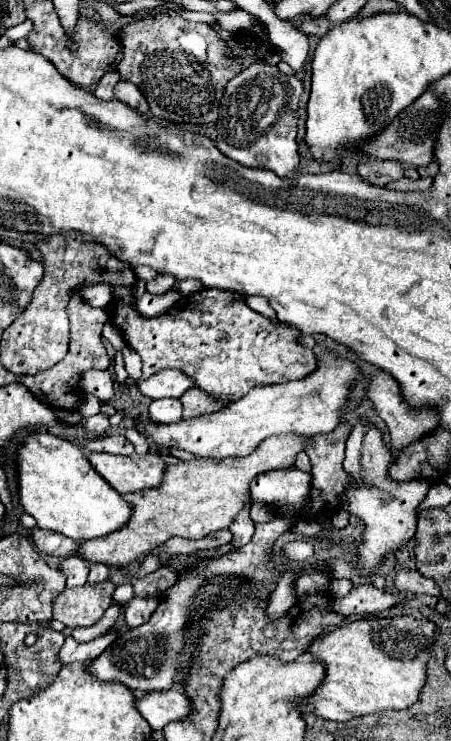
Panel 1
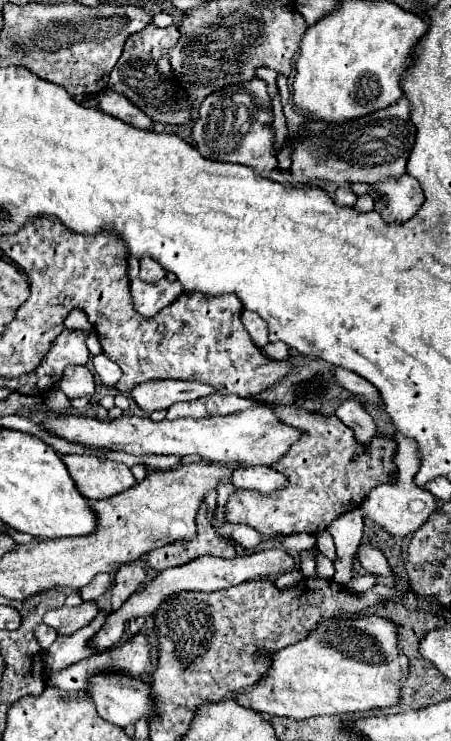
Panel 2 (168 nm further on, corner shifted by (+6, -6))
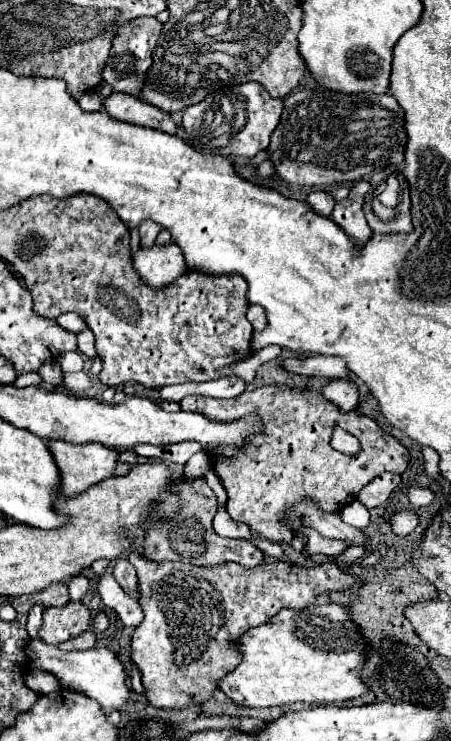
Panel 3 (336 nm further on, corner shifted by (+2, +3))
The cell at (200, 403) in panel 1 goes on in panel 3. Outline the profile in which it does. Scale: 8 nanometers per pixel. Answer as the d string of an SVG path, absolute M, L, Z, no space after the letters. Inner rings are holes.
M263 386L255 388L251 392L243 392L237 398L231 400L215 400L215 398L205 398L205 396L187 396L181 402L181 410L185 412L199 412L205 418L211 418L213 422L235 422L239 418L245 418L247 414L257 414L257 418L263 422L261 434L251 436L241 448L237 446L225 446L219 448L219 456L223 456L225 462L213 460L213 470L219 476L221 484L227 490L227 512L231 514L233 520L245 522L253 532L259 536L273 540L273 542L291 542L291 530L287 524L281 520L285 518L285 510L305 496L315 498L325 512L339 512L343 506L353 502L359 494L359 490L369 484L373 478L377 478L383 472L393 472L393 474L403 474L407 470L407 464L411 460L409 450L399 444L393 436L385 434L377 422L369 416L359 414L357 410L353 412L341 412L333 402L325 400L319 392L311 390L301 390L301 388L289 388L289 386ZM333 424L341 426L349 434L353 434L361 442L361 452L357 456L345 456L343 452L337 452L331 448L331 430Z

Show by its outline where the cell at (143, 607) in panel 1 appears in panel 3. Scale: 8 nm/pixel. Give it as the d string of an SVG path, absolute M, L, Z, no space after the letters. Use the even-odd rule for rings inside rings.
M105 572L99 582L97 582L97 592L101 596L101 602L105 606L111 608L119 620L129 626L129 628L135 628L141 624L143 620L143 612L141 612L141 606L137 602L137 596L135 594L127 594L118 582L113 578L111 572Z

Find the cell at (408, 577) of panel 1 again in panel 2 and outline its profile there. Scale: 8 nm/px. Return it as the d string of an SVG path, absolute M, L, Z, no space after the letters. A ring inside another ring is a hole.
M363 545L363 547L357 551L357 557L359 557L359 561L361 561L361 567L367 569L371 575L375 575L375 577L381 575L381 577L389 577L389 579L401 581L401 579L393 573L389 561L385 559L385 555L383 555L379 549L375 549L375 547L371 547L371 545Z

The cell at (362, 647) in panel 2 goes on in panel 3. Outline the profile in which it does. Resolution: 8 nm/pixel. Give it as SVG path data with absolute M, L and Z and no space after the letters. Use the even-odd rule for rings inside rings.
M311 604L303 610L283 608L267 624L247 630L247 634L237 638L233 646L243 658L233 672L229 672L219 680L217 688L231 702L239 706L265 708L265 706L283 706L287 702L327 704L327 702L343 702L349 698L359 698L367 690L367 686L361 680L365 640L359 634L357 624L351 622L347 610L337 604L321 604L321 606Z

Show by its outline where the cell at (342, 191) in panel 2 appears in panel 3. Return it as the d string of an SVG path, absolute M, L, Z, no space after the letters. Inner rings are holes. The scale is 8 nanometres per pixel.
M311 192L305 198L305 202L315 210L315 214L323 214L323 216L329 216L335 206L335 200L327 192Z

